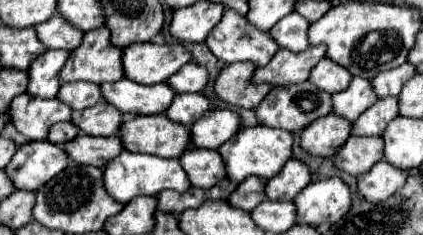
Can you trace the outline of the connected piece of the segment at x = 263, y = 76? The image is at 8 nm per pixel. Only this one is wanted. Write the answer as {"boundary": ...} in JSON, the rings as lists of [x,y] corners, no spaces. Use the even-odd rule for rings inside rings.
{"boundary":[[[312,45],[302,53],[280,49],[266,67],[256,69],[254,83],[270,83],[270,85],[304,83],[308,79],[308,73],[316,67],[316,63],[324,55],[326,55],[324,45]]]}

